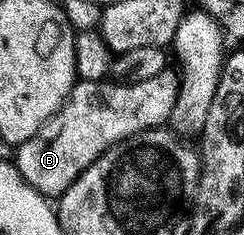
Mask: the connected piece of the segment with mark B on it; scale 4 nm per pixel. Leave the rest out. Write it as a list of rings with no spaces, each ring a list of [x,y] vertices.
[[[167,68],[159,72],[159,76],[151,76],[151,80],[142,82],[78,81],[65,103],[50,116],[43,128],[39,128],[31,140],[16,147],[17,170],[25,177],[27,184],[34,186],[40,194],[60,196],[111,147],[125,142],[132,134],[164,127],[175,106],[178,83],[178,71],[173,68]]]

